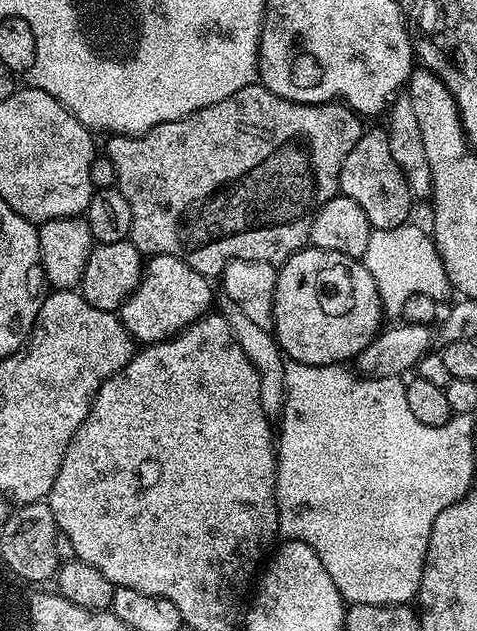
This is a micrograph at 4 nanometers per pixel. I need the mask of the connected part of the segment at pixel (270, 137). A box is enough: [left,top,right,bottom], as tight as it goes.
[103,85,363,277]

